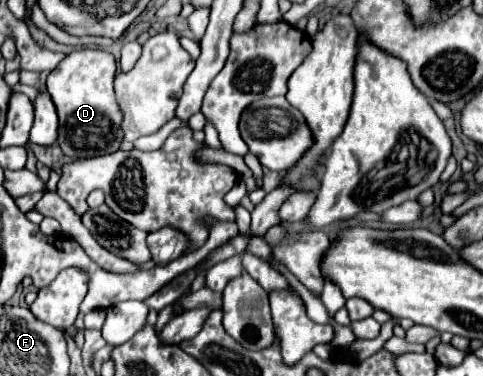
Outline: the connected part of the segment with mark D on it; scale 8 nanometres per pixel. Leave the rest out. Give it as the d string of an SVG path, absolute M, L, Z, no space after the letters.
M78 49L68 53L58 67L48 75L48 93L56 105L60 127L58 145L70 159L104 155L118 151L120 135L120 109L114 95L116 59L102 49Z

